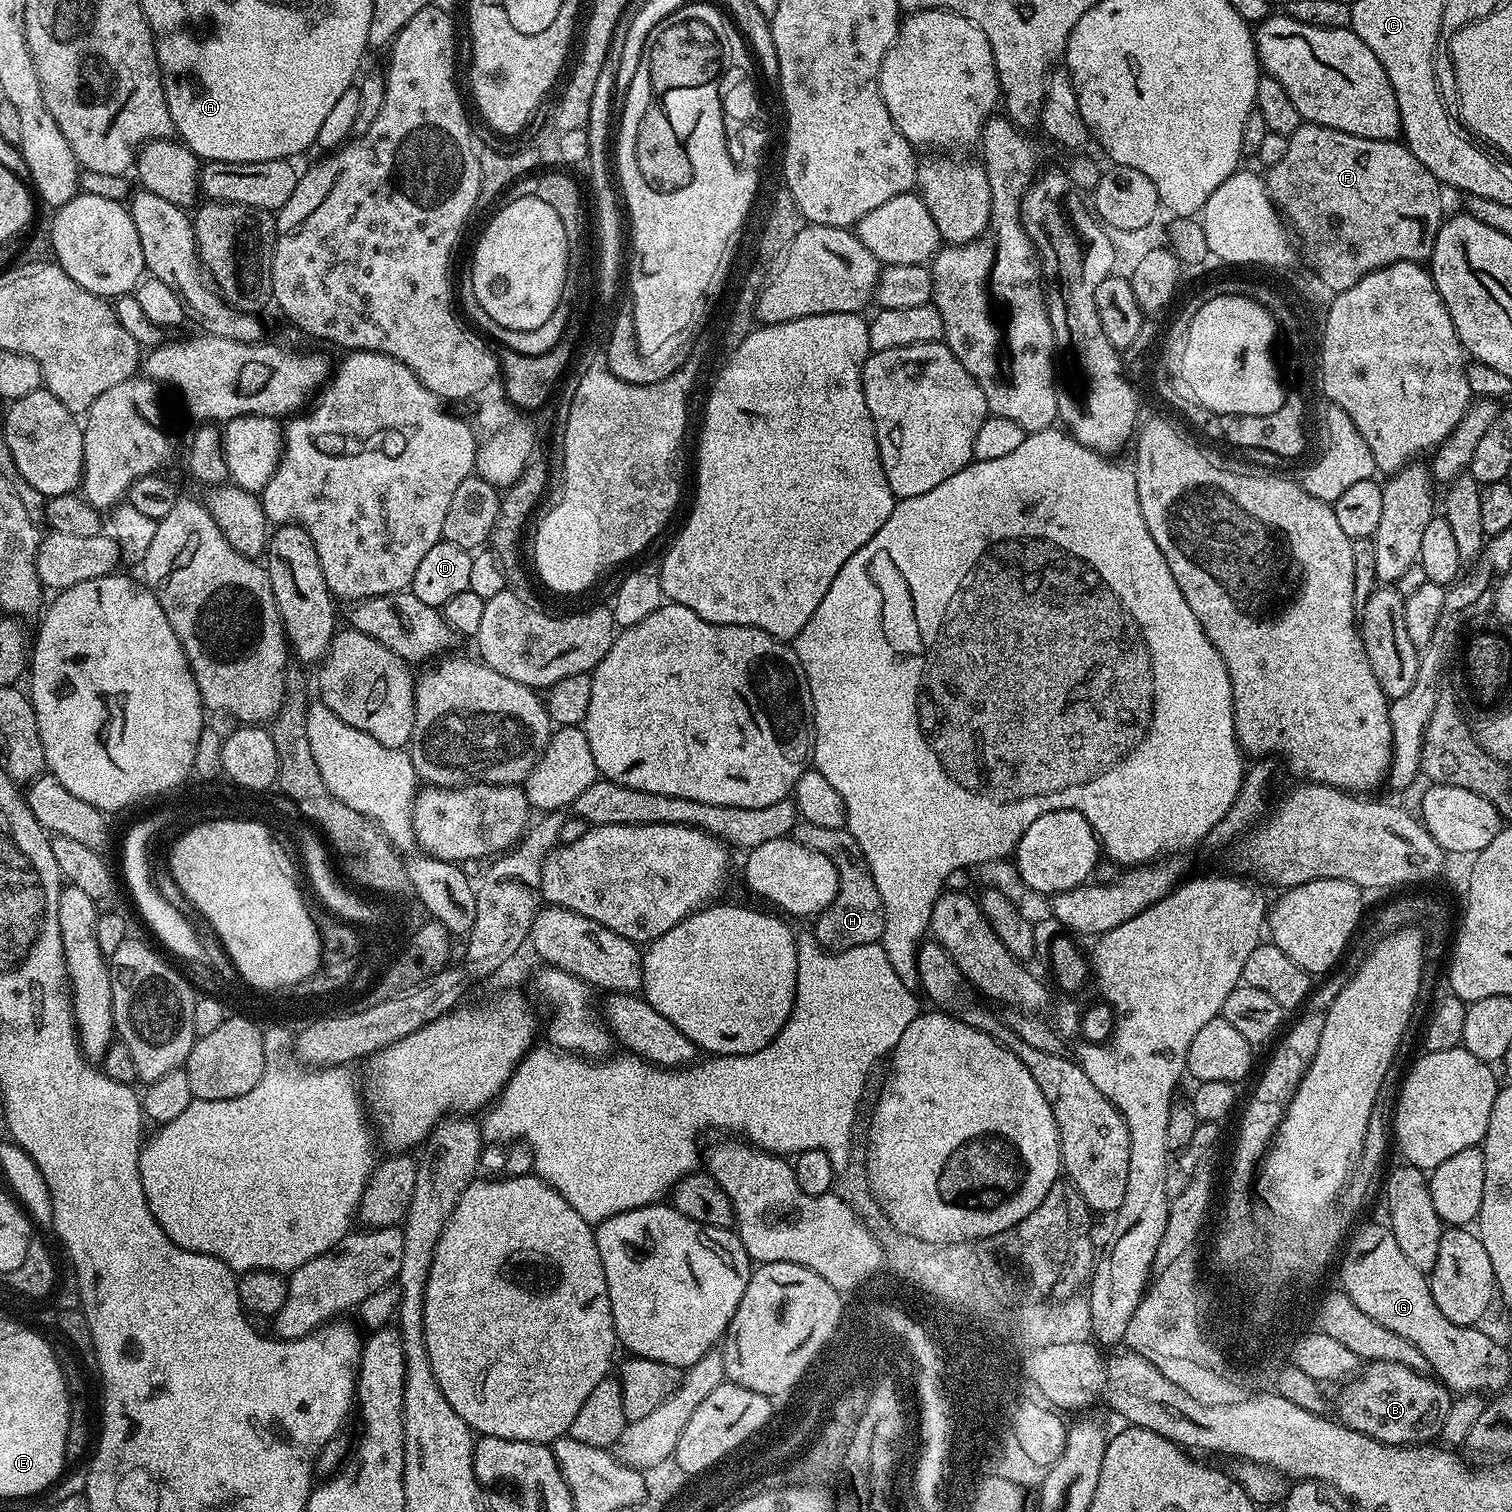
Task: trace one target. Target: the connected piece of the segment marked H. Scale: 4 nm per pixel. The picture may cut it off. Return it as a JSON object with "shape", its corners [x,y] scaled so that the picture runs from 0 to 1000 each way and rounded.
{"shape":[[[529,542],[524,548],[523,555],[536,562],[546,565],[546,567],[552,570],[552,575],[554,575],[554,591],[552,597],[546,599],[546,602],[538,608],[538,618],[543,627],[549,630],[556,630],[565,626],[580,624],[585,616],[583,594],[581,591],[581,586],[578,586],[578,581],[571,569],[570,562],[560,547],[538,546],[538,544]]]}

